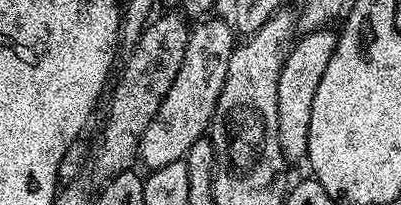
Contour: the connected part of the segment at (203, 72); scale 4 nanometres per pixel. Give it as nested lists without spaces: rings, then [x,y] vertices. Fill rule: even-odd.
[[[203,19],[199,26],[194,26],[191,29],[191,38],[189,39],[189,43],[185,47],[185,59],[181,63],[181,71],[177,71],[177,79],[173,79],[173,87],[169,87],[169,95],[165,95],[163,97],[163,102],[161,103],[161,107],[157,111],[157,115],[153,115],[153,123],[149,123],[149,127],[145,127],[145,135],[141,137],[141,143],[139,144],[139,155],[138,160],[140,162],[144,161],[147,164],[146,168],[148,170],[152,169],[160,169],[161,167],[165,167],[169,163],[173,163],[174,161],[181,161],[186,158],[187,152],[189,151],[189,147],[193,147],[193,143],[197,143],[201,138],[210,130],[211,128],[211,120],[213,119],[213,115],[215,114],[215,104],[217,103],[217,99],[221,95],[221,87],[225,87],[225,75],[229,75],[229,59],[233,55],[233,51],[235,50],[235,46],[237,44],[237,33],[234,28],[230,24],[227,25],[223,21],[207,21],[211,19]]]

